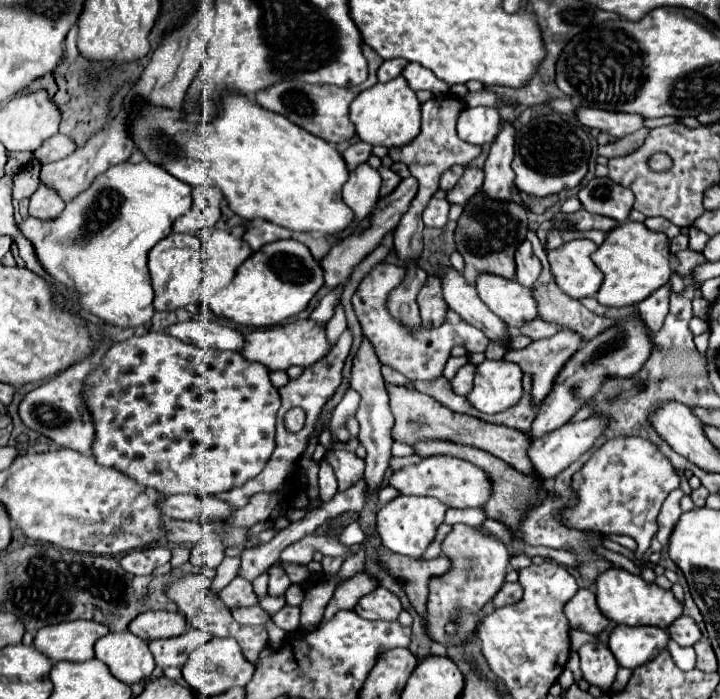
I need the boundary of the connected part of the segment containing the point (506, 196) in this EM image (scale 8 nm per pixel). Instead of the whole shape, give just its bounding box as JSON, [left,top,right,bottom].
[483,124,515,202]

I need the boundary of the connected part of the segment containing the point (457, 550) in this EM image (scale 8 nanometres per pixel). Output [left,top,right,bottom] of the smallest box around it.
[427,524,509,646]

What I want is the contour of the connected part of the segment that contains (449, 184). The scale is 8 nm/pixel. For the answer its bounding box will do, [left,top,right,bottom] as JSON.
[439,164,463,190]

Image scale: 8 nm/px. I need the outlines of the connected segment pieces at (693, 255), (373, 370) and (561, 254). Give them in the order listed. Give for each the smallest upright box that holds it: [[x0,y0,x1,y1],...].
[[677,250,703,280],[351,340,393,498],[547,238,603,300]]

